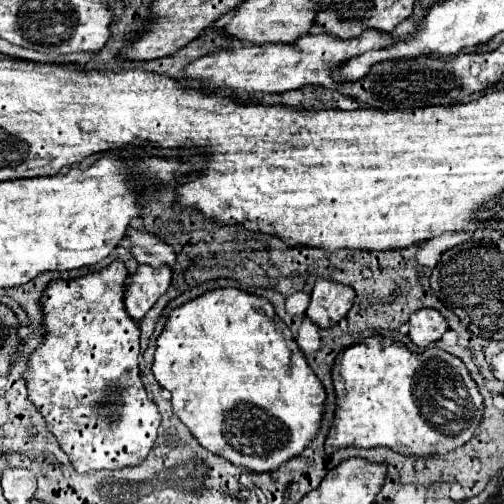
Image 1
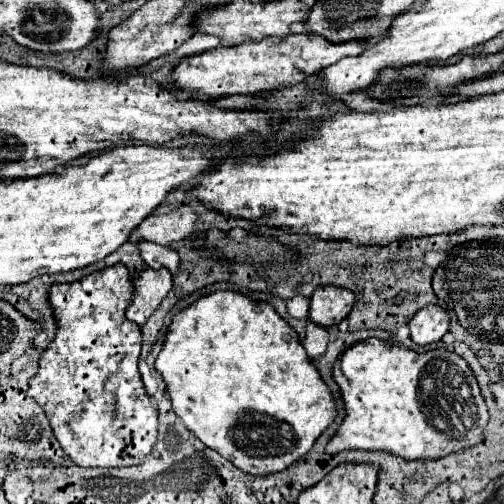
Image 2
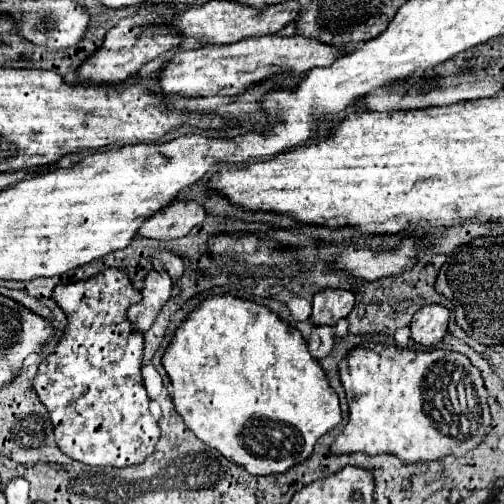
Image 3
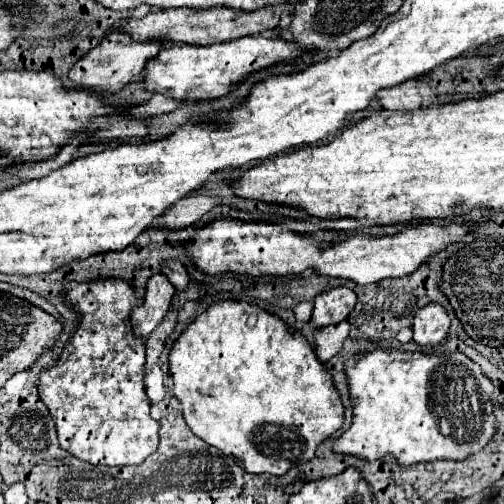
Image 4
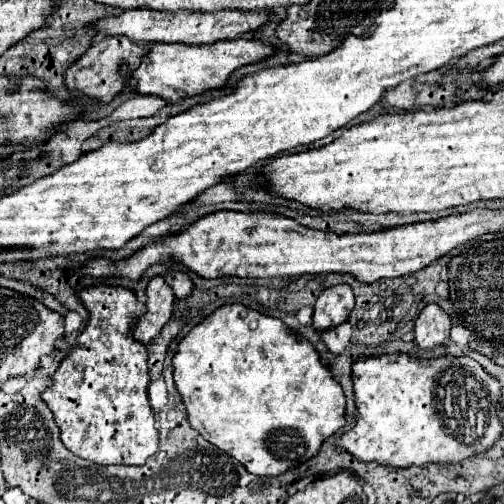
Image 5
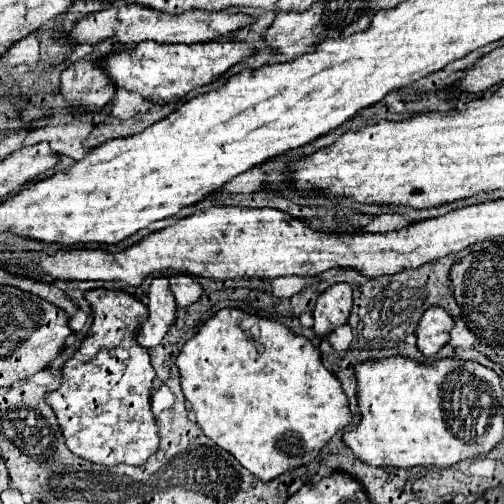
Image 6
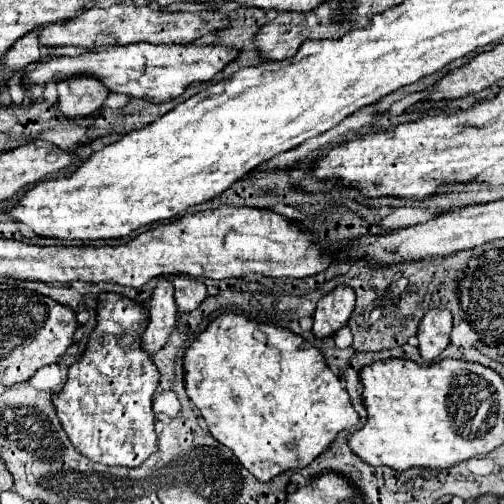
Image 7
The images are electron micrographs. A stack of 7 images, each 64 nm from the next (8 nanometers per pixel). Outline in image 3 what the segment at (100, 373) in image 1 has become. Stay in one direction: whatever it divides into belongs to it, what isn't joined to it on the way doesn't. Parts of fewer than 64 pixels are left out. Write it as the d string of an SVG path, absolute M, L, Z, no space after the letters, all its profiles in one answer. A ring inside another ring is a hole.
M108 268L88 280L58 284L52 292L52 298L66 314L68 324L54 352L40 362L32 388L50 414L60 450L72 460L90 466L124 468L142 464L146 456L154 452L160 430L156 418L148 410L150 398L140 376L144 340L126 318L126 310L140 300L140 292L132 286L128 274L122 268Z

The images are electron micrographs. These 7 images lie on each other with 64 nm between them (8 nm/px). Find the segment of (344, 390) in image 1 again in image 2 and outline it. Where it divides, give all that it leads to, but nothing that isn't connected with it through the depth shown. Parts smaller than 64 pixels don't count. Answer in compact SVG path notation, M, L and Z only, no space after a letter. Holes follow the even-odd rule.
M368 338L350 346L336 360L334 380L340 386L346 416L338 426L338 432L326 444L328 454L336 454L340 450L386 450L406 460L442 458L474 444L488 422L486 404L472 370L464 358L444 348L434 348L420 354L400 344Z

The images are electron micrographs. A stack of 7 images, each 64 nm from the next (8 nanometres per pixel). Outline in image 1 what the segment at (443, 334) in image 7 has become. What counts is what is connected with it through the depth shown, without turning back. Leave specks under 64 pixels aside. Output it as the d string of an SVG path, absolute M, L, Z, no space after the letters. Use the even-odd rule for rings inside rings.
M432 308L414 312L408 320L408 326L410 326L410 332L408 332L410 340L420 348L426 348L428 344L440 340L442 334L448 330L446 318Z

